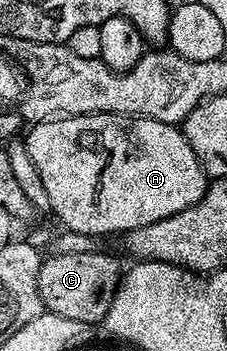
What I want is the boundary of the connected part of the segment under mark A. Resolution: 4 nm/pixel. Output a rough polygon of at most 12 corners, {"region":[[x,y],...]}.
{"region":[[108,113],[24,142],[65,230],[125,233],[208,186],[181,126]]}

